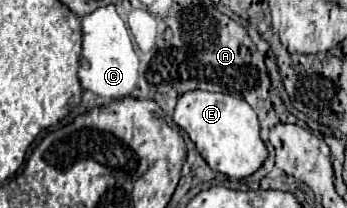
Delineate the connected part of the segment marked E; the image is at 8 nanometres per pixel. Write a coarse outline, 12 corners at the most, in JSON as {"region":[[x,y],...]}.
{"region":[[187,91],[173,121],[209,167],[245,179],[267,159],[243,99]]}

